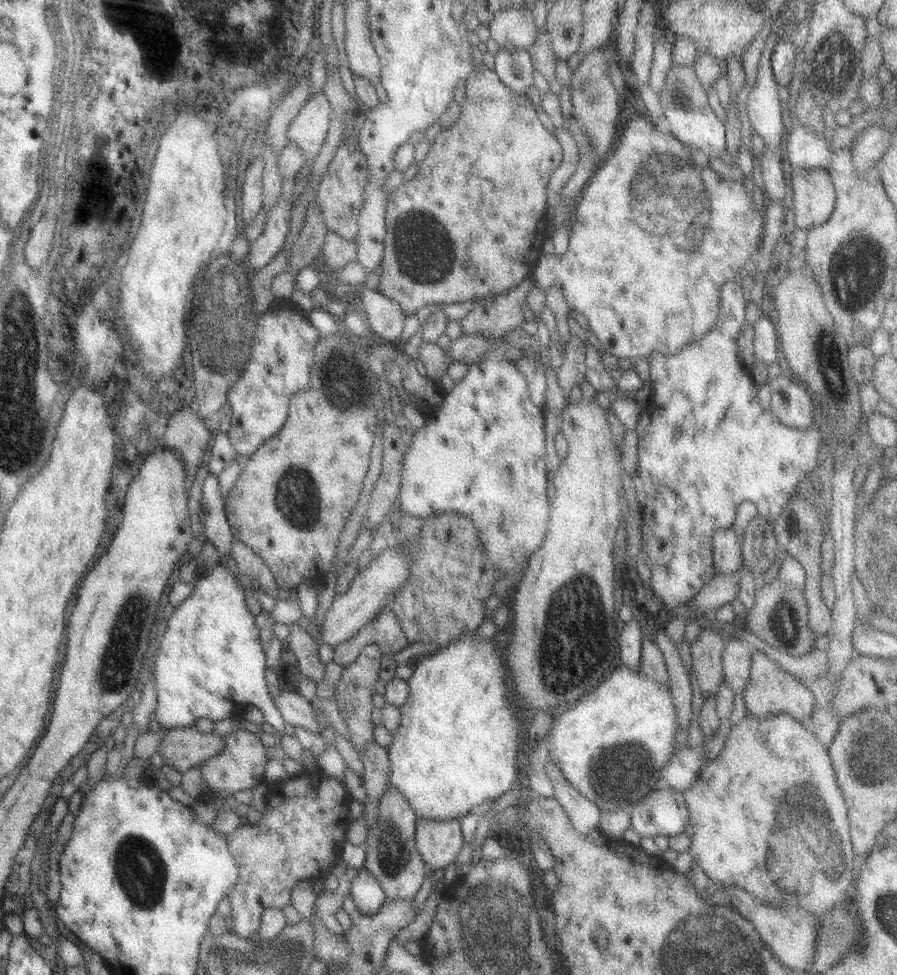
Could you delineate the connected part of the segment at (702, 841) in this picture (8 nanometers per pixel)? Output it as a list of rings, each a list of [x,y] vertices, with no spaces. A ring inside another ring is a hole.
[[[745,714],[730,729],[719,755],[711,762],[703,764],[691,786],[680,792],[687,811],[688,825],[693,831],[685,839],[683,846],[691,855],[692,860],[695,860],[695,864],[701,868],[701,872],[707,876],[710,888],[735,887],[735,889],[745,891],[749,897],[756,898],[757,902],[770,904],[770,906],[782,904],[777,886],[763,872],[765,854],[767,854],[767,842],[763,840],[775,826],[779,796],[783,796],[783,792],[787,792],[789,788],[797,788],[797,786],[799,788],[809,786],[809,790],[815,792],[817,798],[823,802],[823,810],[831,810],[825,814],[833,822],[837,838],[841,842],[841,854],[845,858],[841,860],[841,864],[847,870],[851,870],[851,864],[853,864],[851,858],[854,852],[849,844],[849,834],[847,834],[849,828],[847,808],[837,788],[833,770],[827,758],[827,750],[823,750],[823,746],[811,735],[807,724],[797,722],[787,714],[772,714],[761,720],[755,720]]]

